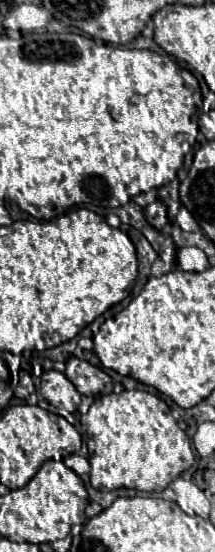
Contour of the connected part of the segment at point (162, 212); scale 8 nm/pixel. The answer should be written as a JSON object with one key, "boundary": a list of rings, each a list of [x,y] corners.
{"boundary":[[[156,200],[145,208],[145,217],[147,222],[158,230],[162,230],[169,222],[167,208],[160,200]]]}

